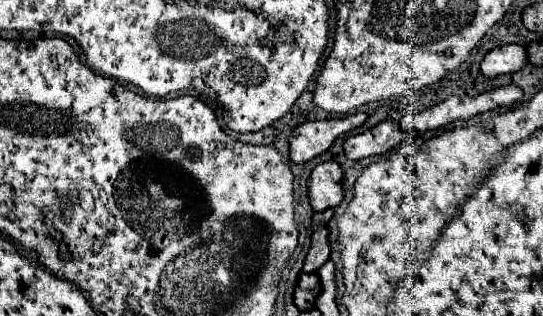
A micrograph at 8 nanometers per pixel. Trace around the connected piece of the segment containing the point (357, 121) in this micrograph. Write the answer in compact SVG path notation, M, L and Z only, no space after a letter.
M358 112L346 118L328 118L328 120L304 122L296 126L288 138L290 160L296 164L302 164L302 162L312 160L314 156L320 156L332 146L332 142L340 134L364 124L366 118L368 116L364 112Z

